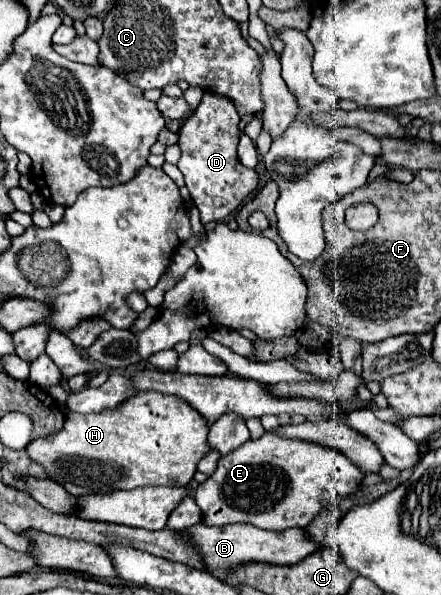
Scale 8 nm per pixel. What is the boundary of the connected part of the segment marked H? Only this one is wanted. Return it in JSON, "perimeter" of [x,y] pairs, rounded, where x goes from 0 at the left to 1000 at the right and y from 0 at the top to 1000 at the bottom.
{"perimeter":[[[311,659],[247,692],[152,692],[147,713],[120,733],[61,746],[66,770],[93,780],[125,810],[161,810],[202,824],[302,824],[315,817],[420,817],[447,776],[474,760],[474,716],[420,672],[365,659]]]}

